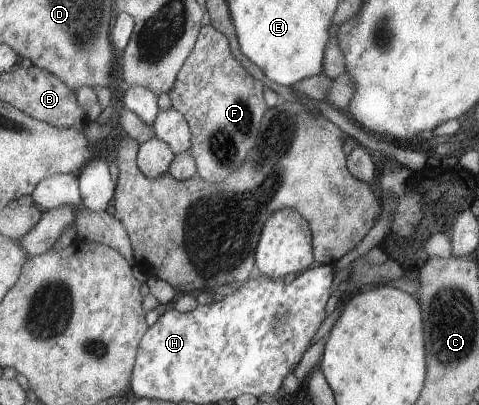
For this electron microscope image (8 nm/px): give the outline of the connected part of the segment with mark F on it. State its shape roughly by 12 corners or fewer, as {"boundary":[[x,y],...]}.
{"boundary":[[201,27],[168,92],[197,176],[223,182],[255,146],[264,82]]}

